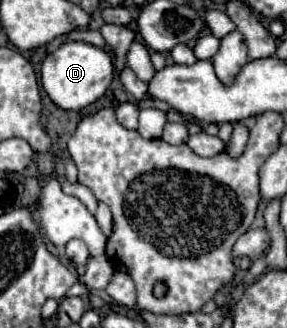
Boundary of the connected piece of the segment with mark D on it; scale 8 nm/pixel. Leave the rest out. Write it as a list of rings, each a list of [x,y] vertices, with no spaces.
[[[64,42],[58,50],[44,58],[40,78],[46,94],[58,108],[80,112],[104,96],[114,78],[114,66],[110,54],[102,48],[90,46],[86,42]]]

